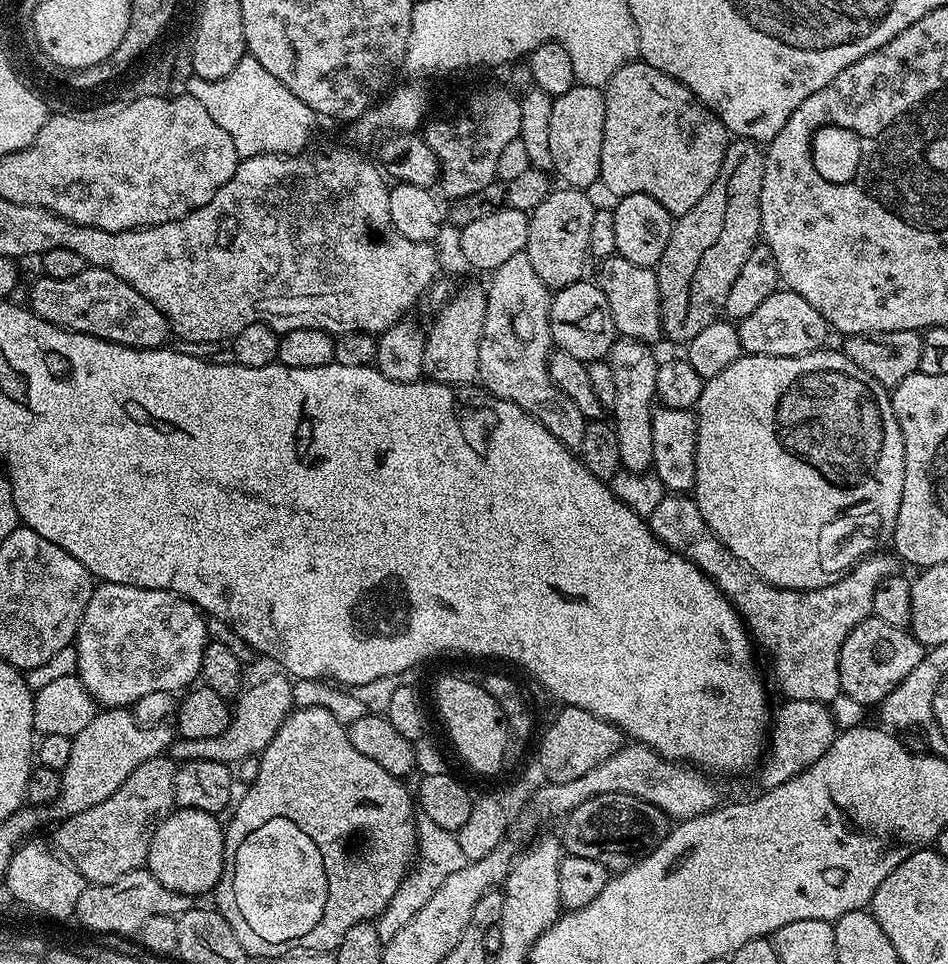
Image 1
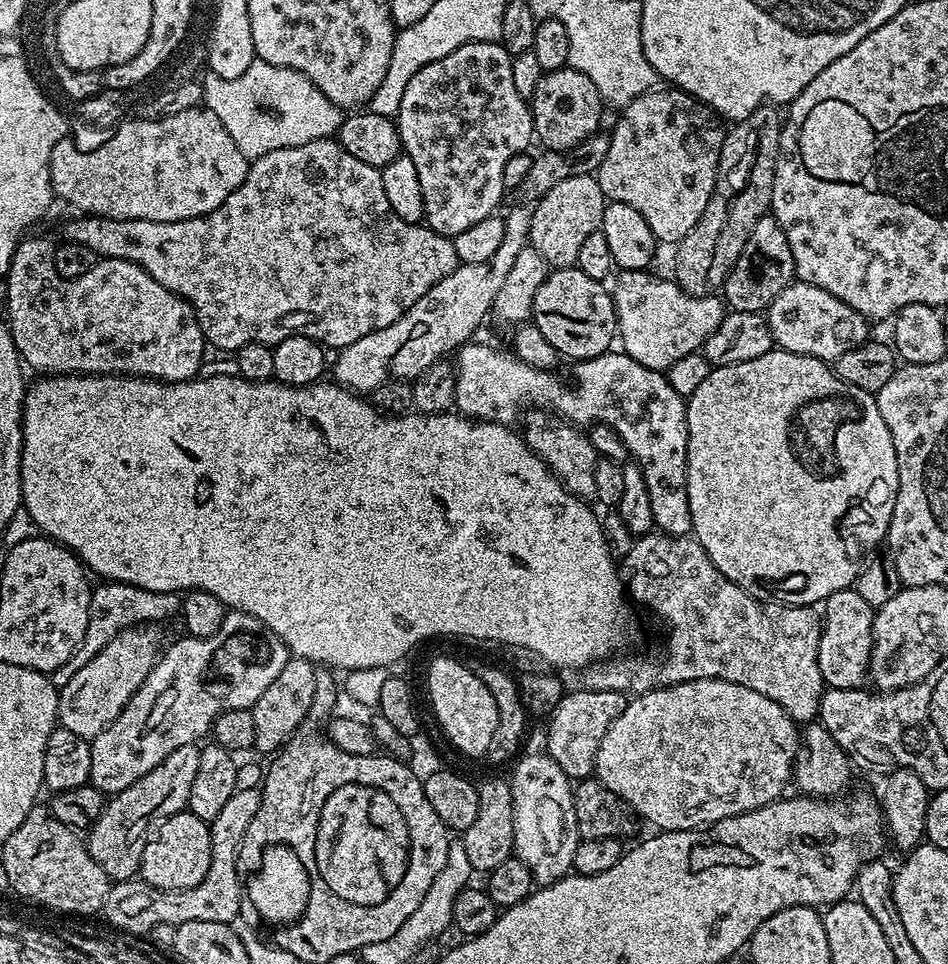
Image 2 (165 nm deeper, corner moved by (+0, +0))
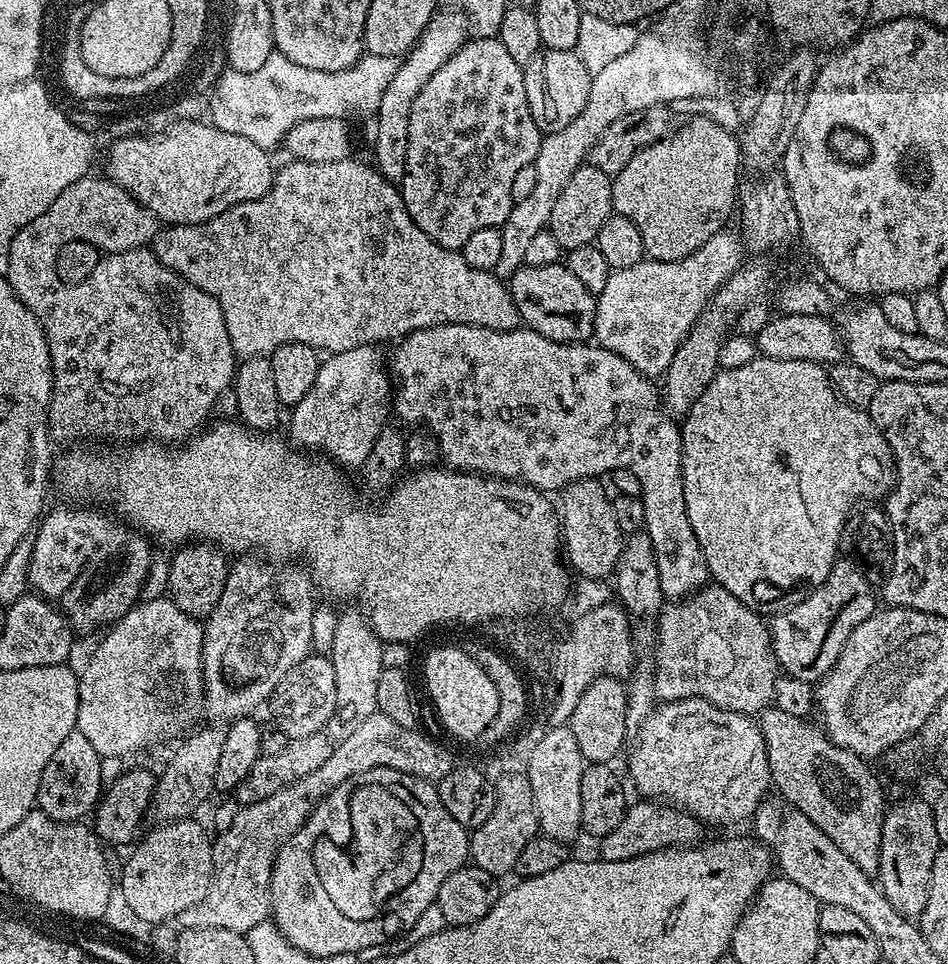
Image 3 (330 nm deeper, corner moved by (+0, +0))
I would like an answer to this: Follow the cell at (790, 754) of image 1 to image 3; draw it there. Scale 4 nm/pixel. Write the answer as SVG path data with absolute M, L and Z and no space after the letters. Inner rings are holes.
M686 698L685 700L669 700L667 702L661 703L659 706L653 708L652 712L641 722L641 724L635 729L634 732L634 740L636 736L636 745L632 748L632 753L628 756L628 776L627 779L630 781L632 779L632 784L634 787L640 791L639 795L641 797L647 798L649 800L654 800L662 804L671 804L674 808L681 808L683 812L688 812L692 815L693 818L703 822L705 825L708 824L740 824L743 822L751 821L752 815L758 810L758 806L761 804L763 800L769 795L770 789L772 788L772 775L770 774L770 766L768 765L768 759L766 758L766 742L762 738L762 734L760 733L759 723L753 717L744 716L740 712L731 712L730 710L726 710L725 708L719 708L718 706L714 706L709 700L703 700L702 698Z

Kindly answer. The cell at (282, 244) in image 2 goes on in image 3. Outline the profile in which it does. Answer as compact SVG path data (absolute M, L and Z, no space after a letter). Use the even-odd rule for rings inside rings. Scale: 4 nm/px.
M353 158L342 162L302 162L289 159L288 164L282 165L281 168L279 165L275 169L272 188L266 194L262 194L262 198L230 206L230 210L210 218L204 224L182 224L157 233L154 241L156 257L166 267L179 272L183 280L189 280L194 286L206 290L206 294L213 296L218 306L222 306L222 318L226 318L226 334L230 334L230 342L237 357L271 357L272 352L286 342L302 342L324 354L354 350L354 346L367 344L384 346L387 340L399 342L409 332L418 332L422 328L433 328L439 324L469 324L499 332L509 332L521 327L522 321L507 283L497 276L495 271L474 270L474 266L465 262L457 249L438 246L438 242L434 242L426 233L418 230L414 218L410 218L406 210L404 199L400 197L399 187L382 178L382 174L376 171L371 163L359 164L358 160Z

